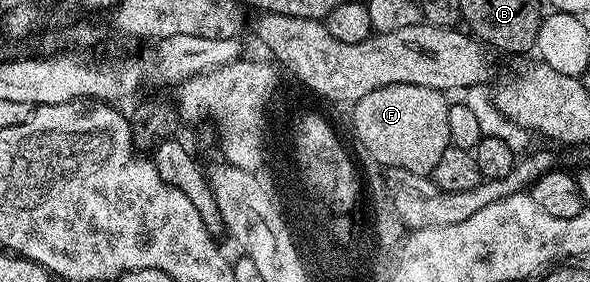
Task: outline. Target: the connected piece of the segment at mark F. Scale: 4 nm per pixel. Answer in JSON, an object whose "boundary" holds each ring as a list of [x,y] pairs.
{"boundary":[[[388,84],[384,88],[376,88],[376,92],[368,92],[368,96],[364,96],[360,101],[353,103],[352,110],[354,115],[351,116],[350,122],[354,125],[354,134],[358,137],[358,142],[382,165],[382,168],[391,170],[407,170],[413,174],[424,174],[427,176],[433,175],[436,164],[440,160],[440,156],[444,156],[444,152],[450,147],[450,133],[448,132],[448,112],[450,111],[451,103],[446,102],[447,95],[443,91],[436,88],[424,88],[420,84]]]}

